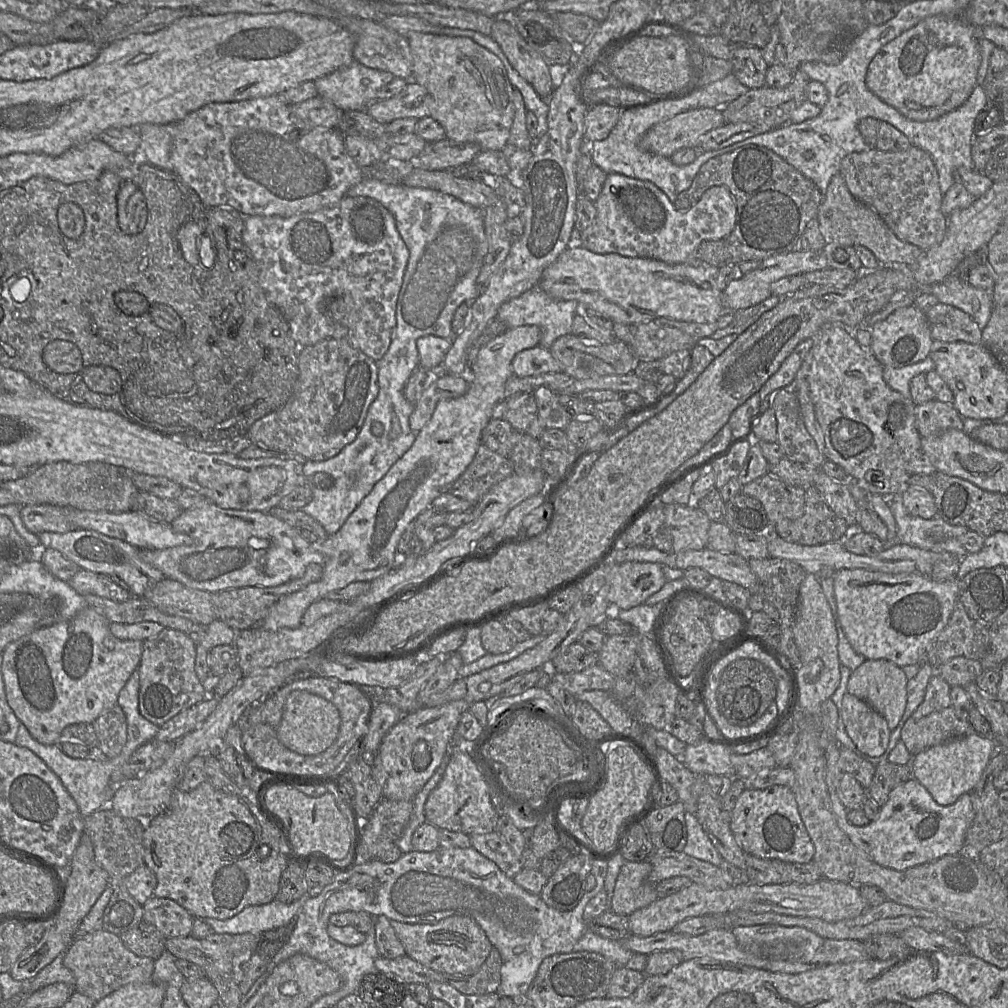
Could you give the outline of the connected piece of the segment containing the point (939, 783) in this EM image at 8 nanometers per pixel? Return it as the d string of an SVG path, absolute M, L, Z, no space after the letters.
M973 733L930 747L912 757L912 777L931 793L940 805L950 805L961 795L971 793L990 759L997 750L997 744L989 735Z

